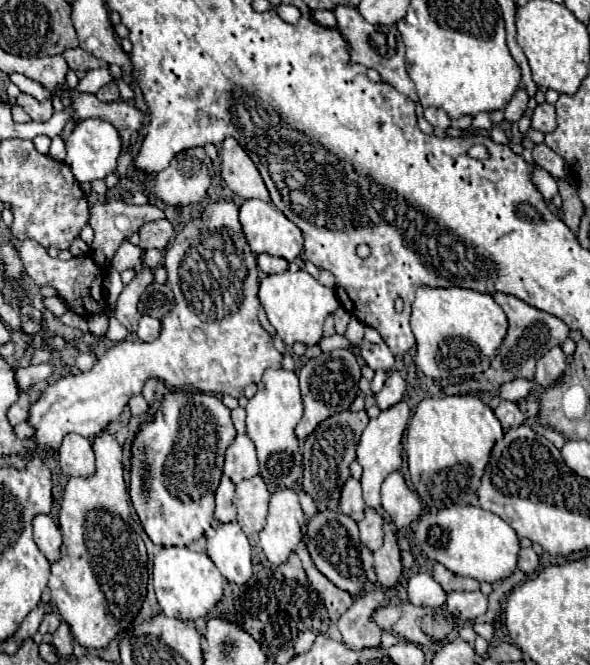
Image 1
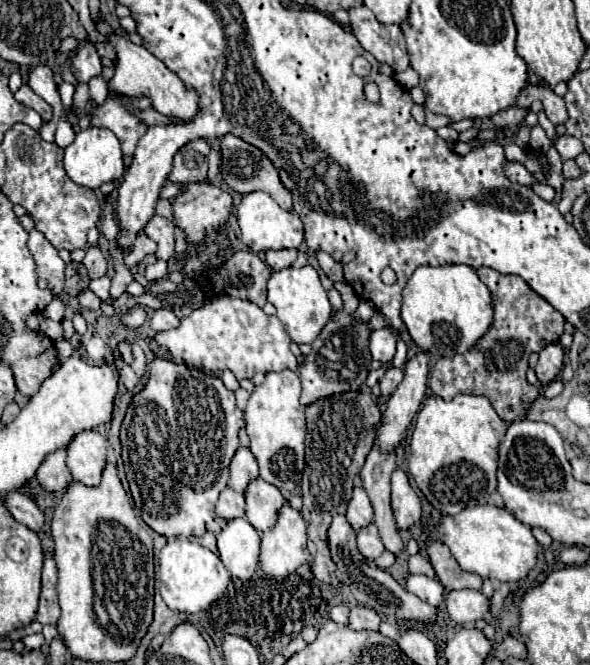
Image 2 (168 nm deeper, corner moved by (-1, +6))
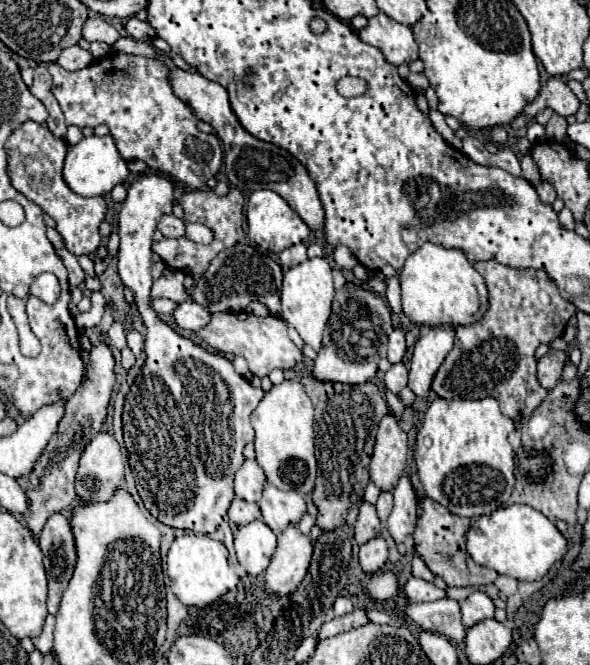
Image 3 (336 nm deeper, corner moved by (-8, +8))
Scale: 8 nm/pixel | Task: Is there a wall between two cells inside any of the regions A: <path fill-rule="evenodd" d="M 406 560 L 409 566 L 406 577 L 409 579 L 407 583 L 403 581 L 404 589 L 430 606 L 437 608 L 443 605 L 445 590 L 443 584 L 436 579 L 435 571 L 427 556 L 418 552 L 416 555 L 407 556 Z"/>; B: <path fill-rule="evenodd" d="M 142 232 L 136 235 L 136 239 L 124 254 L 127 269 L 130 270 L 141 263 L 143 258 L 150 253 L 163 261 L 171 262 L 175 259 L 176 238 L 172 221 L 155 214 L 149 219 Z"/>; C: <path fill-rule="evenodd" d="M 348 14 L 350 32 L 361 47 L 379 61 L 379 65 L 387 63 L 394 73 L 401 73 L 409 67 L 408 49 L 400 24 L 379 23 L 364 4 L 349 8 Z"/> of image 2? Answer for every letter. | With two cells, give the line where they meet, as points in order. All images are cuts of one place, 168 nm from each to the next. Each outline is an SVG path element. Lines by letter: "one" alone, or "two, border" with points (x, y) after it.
A: two, border (407, 573), (422, 573), (435, 578)
B: two, border (143, 233), (157, 245), (154, 253)
C: one

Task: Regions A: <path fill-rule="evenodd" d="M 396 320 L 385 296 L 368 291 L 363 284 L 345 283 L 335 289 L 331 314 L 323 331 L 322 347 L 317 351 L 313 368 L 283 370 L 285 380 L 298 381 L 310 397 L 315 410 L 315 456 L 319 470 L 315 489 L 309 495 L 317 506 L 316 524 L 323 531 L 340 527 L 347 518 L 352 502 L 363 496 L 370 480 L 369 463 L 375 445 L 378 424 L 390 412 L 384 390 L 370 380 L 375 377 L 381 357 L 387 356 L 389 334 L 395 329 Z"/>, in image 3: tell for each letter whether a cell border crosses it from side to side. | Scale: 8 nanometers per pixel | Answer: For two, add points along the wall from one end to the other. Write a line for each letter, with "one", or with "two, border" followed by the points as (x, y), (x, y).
A: two, border (311, 370), (321, 380), (350, 384), (370, 382)

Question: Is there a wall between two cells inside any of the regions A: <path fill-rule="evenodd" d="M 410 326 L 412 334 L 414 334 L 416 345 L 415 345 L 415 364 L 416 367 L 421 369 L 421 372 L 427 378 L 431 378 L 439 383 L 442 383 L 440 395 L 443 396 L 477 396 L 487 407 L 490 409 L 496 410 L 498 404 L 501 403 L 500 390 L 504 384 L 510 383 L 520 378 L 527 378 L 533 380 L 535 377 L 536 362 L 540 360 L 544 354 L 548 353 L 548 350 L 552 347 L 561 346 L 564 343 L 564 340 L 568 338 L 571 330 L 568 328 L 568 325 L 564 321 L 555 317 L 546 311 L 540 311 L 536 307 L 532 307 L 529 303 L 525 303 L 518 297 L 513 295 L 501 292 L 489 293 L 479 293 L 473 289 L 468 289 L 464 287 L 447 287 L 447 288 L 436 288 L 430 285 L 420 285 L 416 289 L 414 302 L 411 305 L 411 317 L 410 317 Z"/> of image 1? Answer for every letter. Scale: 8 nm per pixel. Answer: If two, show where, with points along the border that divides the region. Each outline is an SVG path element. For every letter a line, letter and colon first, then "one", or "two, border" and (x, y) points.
A: two, border (492, 294), (507, 320), (505, 335), (495, 355), (483, 371), (442, 384)

